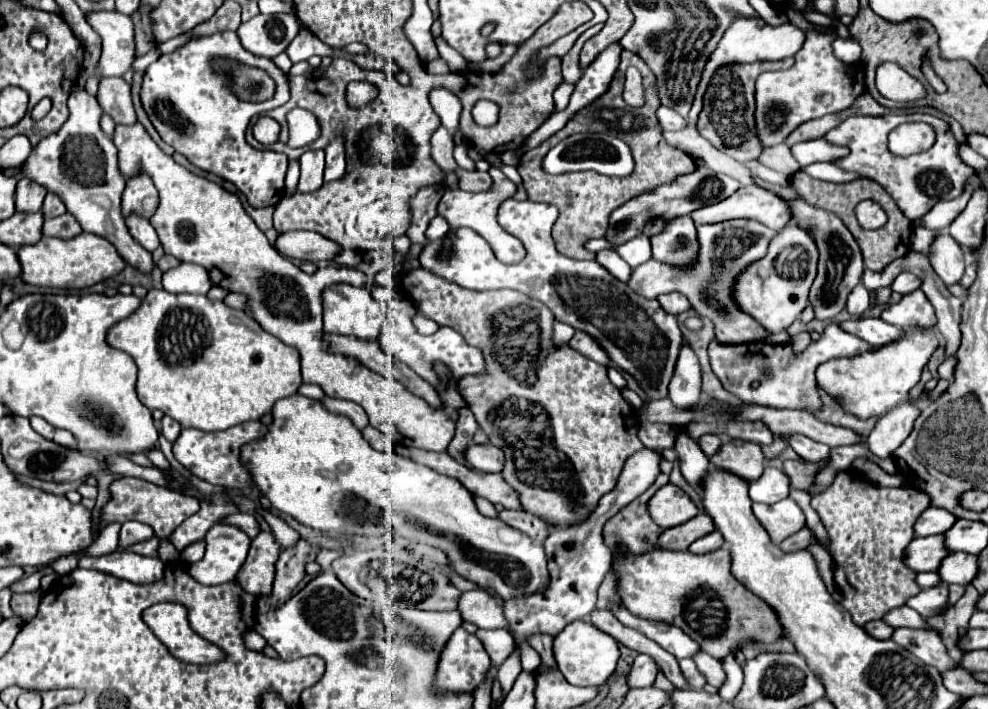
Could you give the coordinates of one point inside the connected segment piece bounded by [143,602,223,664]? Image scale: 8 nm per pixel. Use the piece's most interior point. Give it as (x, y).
(169, 621)

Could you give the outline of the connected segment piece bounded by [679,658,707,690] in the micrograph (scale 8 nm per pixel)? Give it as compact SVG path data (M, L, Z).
M683 658L683 660L679 660L679 666L681 666L681 670L683 670L683 674L685 674L687 682L689 682L689 686L691 686L693 690L703 690L703 686L707 684L707 680L705 680L703 674L697 670L693 658Z

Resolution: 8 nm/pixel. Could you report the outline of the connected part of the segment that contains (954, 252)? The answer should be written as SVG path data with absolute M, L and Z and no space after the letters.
M939 234L935 238L929 248L929 260L945 286L959 284L959 280L963 278L965 256L961 246L949 234Z

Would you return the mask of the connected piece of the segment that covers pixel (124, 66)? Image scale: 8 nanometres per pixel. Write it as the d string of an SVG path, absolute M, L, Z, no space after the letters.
M95 12L87 18L91 28L103 40L99 76L123 76L135 60L133 20L119 12Z

